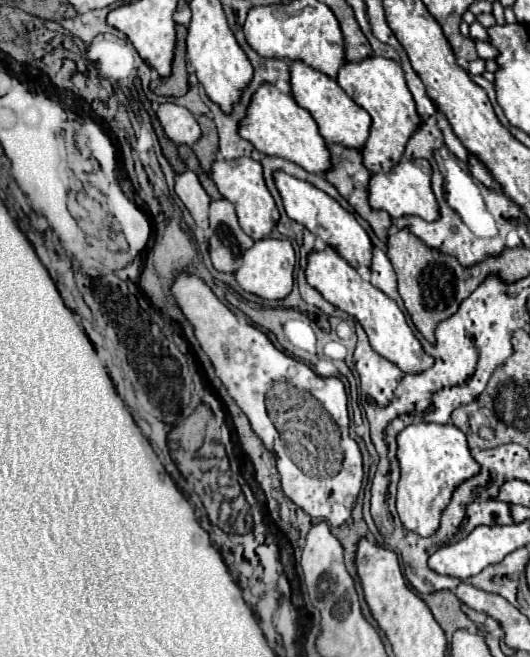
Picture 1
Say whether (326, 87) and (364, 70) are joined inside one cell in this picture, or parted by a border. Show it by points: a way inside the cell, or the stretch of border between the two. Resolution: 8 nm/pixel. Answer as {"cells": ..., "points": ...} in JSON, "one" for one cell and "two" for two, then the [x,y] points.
{"cells":"two","points":[[336,79],[341,89],[371,116],[372,123],[369,138],[361,150]]}

